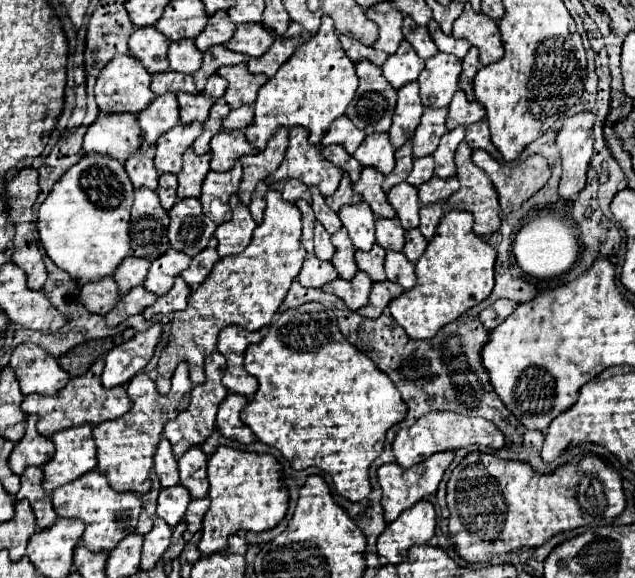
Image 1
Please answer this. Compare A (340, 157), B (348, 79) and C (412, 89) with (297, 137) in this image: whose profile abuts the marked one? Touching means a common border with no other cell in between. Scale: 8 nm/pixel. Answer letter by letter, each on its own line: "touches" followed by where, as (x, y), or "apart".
A: touches (326, 158)
B: touches (308, 134)
C: apart

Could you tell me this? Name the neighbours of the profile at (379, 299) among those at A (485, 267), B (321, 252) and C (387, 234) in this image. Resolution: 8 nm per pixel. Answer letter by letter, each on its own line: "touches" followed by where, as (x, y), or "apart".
A: touches (395, 298)
B: apart
C: apart

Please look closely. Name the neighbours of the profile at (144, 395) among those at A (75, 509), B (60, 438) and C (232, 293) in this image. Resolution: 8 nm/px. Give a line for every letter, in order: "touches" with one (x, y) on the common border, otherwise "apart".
A: touches (112, 487)
B: touches (95, 447)
C: touches (188, 373)

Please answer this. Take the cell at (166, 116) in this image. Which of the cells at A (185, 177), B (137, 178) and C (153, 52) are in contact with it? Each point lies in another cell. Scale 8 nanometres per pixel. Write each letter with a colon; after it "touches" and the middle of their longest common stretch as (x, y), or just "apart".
A: apart
B: touches (147, 148)
C: apart

